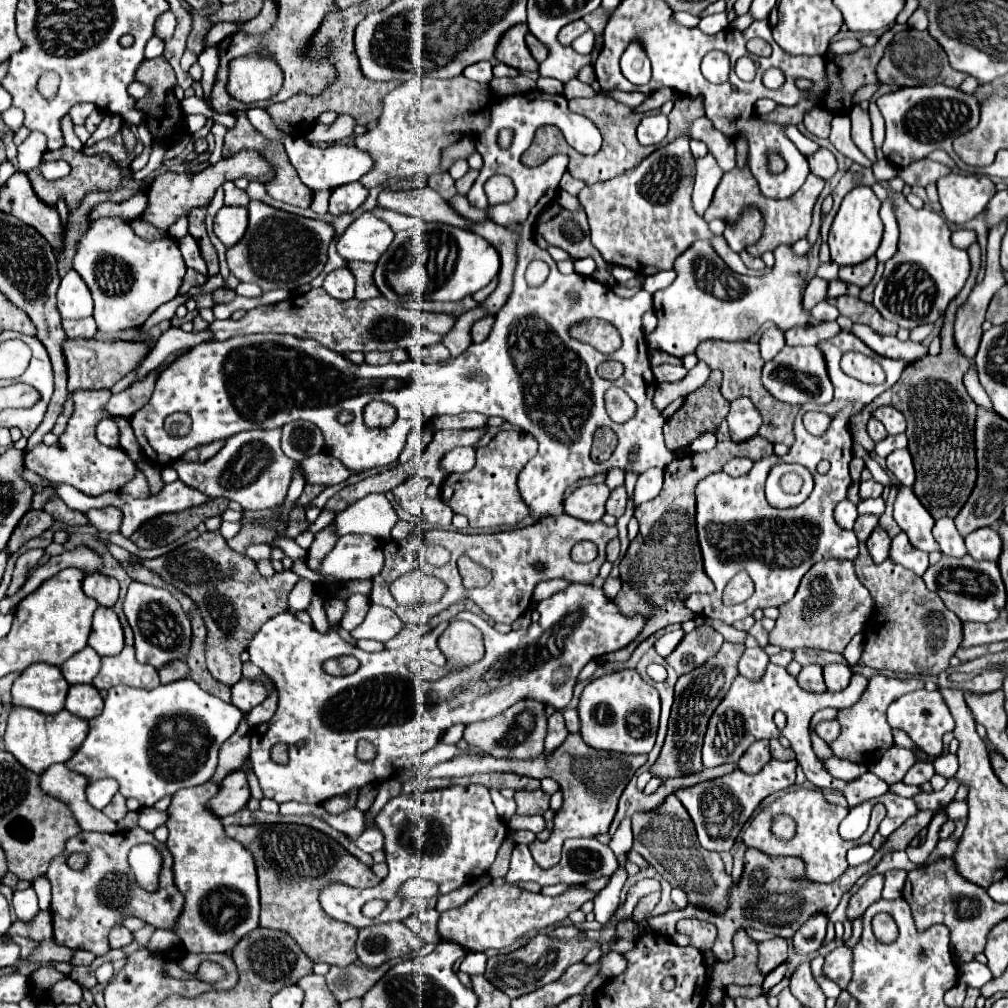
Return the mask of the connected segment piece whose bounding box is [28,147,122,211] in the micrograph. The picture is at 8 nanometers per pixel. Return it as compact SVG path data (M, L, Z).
M60 147L60 149L56 149L56 151L46 151L46 153L44 153L44 161L54 161L54 159L64 159L64 161L70 165L70 173L68 173L66 177L56 179L56 181L46 181L46 179L42 179L38 173L34 173L34 171L32 171L30 177L28 177L28 179L32 181L32 185L34 185L36 195L38 195L46 205L56 205L56 201L58 201L60 197L64 197L66 203L68 203L68 209L72 211L72 209L78 207L78 203L84 199L84 195L86 195L88 191L96 191L96 189L114 191L114 189L118 189L118 185L120 185L120 181L122 181L122 175L120 175L118 165L116 165L108 155L88 157L88 155L84 155L82 151L78 153L78 151L70 149L70 147Z

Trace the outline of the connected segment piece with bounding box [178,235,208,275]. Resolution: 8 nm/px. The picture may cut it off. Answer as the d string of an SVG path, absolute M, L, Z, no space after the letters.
M186 235L186 237L182 237L182 239L178 241L178 245L180 245L180 251L182 251L182 255L184 255L186 265L192 267L192 269L196 269L196 271L202 273L202 275L208 275L207 265L204 263L202 255L200 255L200 247L198 247L196 239L194 239L192 235Z

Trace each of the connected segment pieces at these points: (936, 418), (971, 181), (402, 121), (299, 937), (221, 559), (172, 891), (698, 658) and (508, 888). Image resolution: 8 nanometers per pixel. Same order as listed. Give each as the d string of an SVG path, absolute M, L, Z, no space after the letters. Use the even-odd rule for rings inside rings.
M972 243L968 247L970 255L970 277L962 289L962 293L950 301L946 313L944 313L944 325L940 331L942 351L936 357L924 357L916 363L910 363L900 381L884 391L880 397L876 397L868 407L862 409L862 413L852 417L852 435L858 445L862 445L866 451L870 451L870 443L864 443L864 429L866 423L872 417L872 412L882 405L892 405L900 413L904 413L908 421L908 451L912 453L914 467L916 467L916 483L914 493L920 499L920 503L932 513L934 519L940 517L956 517L964 503L968 501L974 485L976 485L976 449L974 449L974 423L976 423L976 403L970 399L970 395L964 389L964 373L970 369L972 361L968 357L962 357L960 349L956 349L954 343L954 315L960 305L968 299L972 287L976 285L976 275L980 271L980 247L978 243Z
M950 173L936 181L942 213L950 223L962 225L984 211L996 187L984 175L958 175Z
M464 75L452 79L414 77L392 89L382 101L382 115L374 129L356 137L358 149L368 151L374 167L360 179L366 189L382 185L386 179L440 175L440 157L446 147L462 137L474 137L488 127L488 113L496 97L490 83L468 81Z
M230 825L226 835L242 843L256 861L258 887L260 887L260 927L276 929L292 935L300 949L314 961L330 963L336 967L348 967L356 961L356 937L358 929L340 923L320 909L320 889L332 883L344 883L350 887L374 887L380 879L362 861L352 857L342 845L328 835L302 827L302 825Z
M204 531L200 537L188 541L188 545L184 543L162 557L140 561L140 565L158 573L198 605L208 629L208 671L226 685L234 685L242 679L240 653L268 619L288 611L288 593L300 579L294 571L280 571L272 577L262 577L256 569L256 561L232 551L220 531Z
M140 827L124 833L114 833L114 835L82 831L76 837L70 837L66 841L64 851L82 851L90 857L90 863L84 871L74 871L66 865L64 855L54 857L50 861L50 869L48 869L48 879L52 883L50 913L52 913L56 943L66 945L70 949L84 949L94 953L96 957L102 957L110 951L108 931L120 925L124 917L136 915L142 921L154 925L156 929L170 929L176 923L178 915L182 913L184 897L174 885L172 853L168 853L168 847L156 841L152 833ZM140 843L154 845L156 851L162 855L160 887L156 893L148 893L140 889L130 875L128 851Z
M700 625L680 641L680 645L666 657L666 663L674 667L678 675L684 675L716 655L722 643L724 637L720 633L716 633L710 625Z
M488 885L480 889L466 905L444 911L438 921L438 933L442 939L462 945L468 951L486 951L490 947L502 949L512 945L518 937L534 929L546 929L564 921L572 911L580 909L582 903L594 899L598 891L590 891L584 885L570 885L562 895L546 897L542 893L530 893L518 885Z

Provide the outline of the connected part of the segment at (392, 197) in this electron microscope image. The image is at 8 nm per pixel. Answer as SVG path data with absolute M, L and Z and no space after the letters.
M412 189L412 191L382 191L378 195L378 207L390 209L402 215L416 217L420 221L436 221L436 223L450 223L460 229L470 229L474 225L470 219L458 215L452 205L442 199L434 189Z

